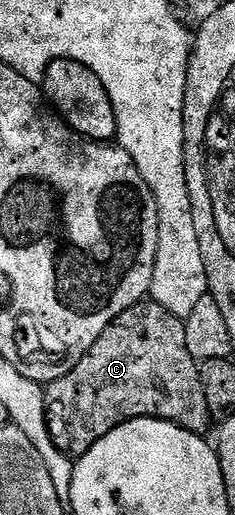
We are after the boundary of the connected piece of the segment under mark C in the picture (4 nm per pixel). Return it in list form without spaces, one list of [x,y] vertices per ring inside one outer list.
[[[156,300],[138,302],[136,306],[120,314],[113,325],[106,328],[100,340],[78,357],[81,359],[74,364],[73,370],[62,373],[57,381],[52,383],[53,395],[52,392],[48,395],[48,407],[56,409],[53,410],[54,417],[59,420],[74,447],[91,447],[103,440],[107,432],[136,418],[163,418],[175,423],[184,420],[193,428],[197,428],[204,420],[205,414],[207,415],[204,390],[197,388],[194,389],[194,394],[189,394],[189,385],[192,382],[194,385],[195,382],[195,370],[189,365],[194,365],[195,359],[189,353],[185,322],[177,319],[169,308]]]

